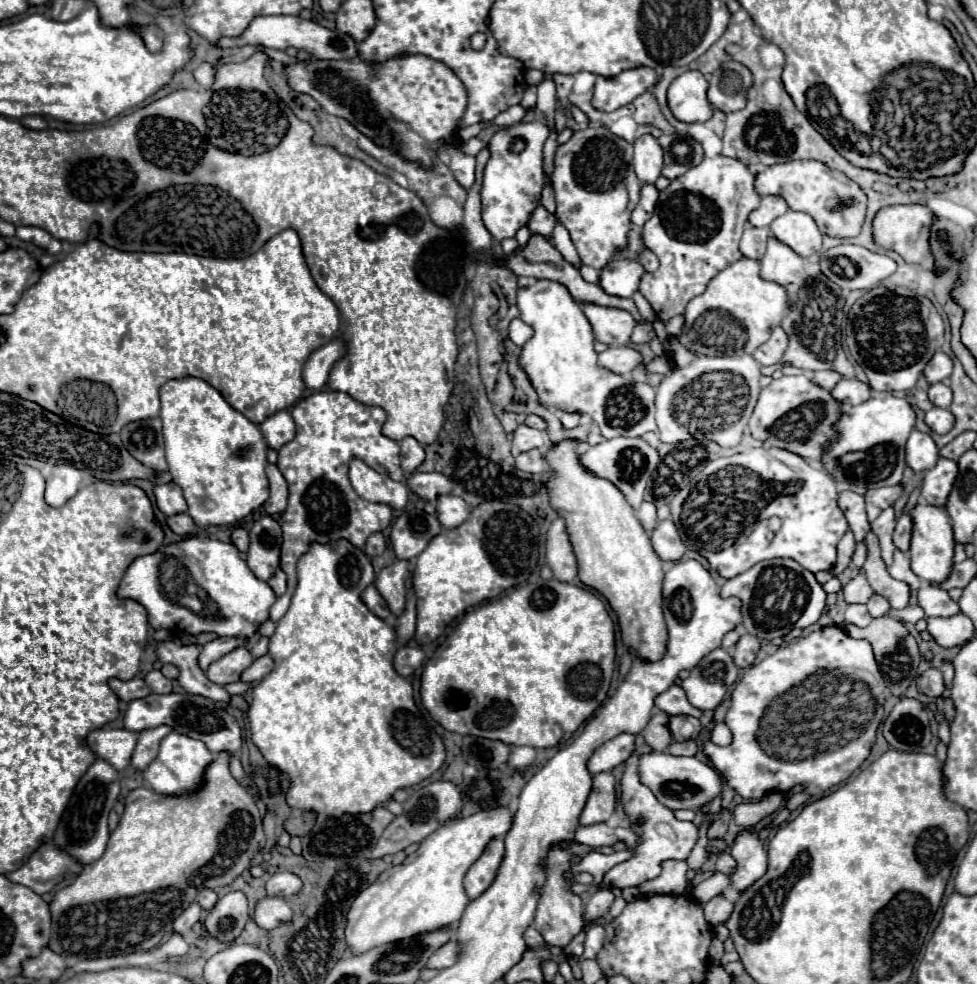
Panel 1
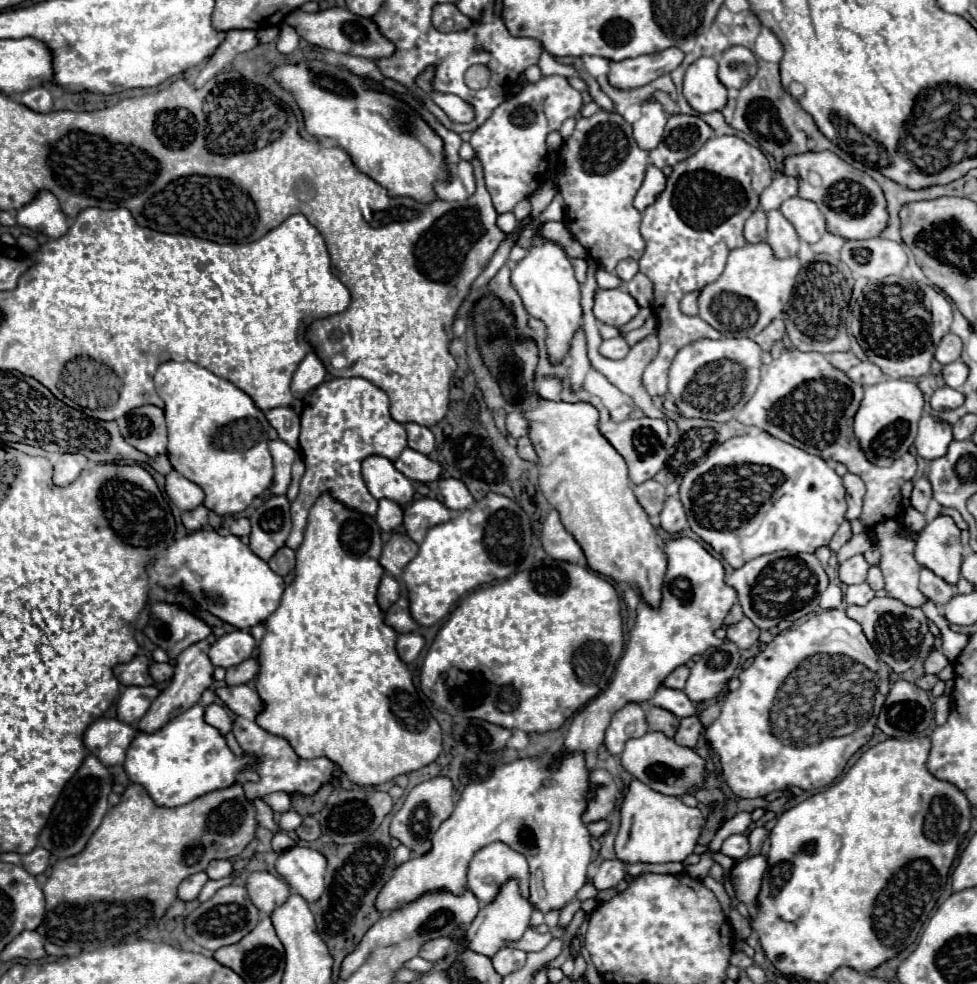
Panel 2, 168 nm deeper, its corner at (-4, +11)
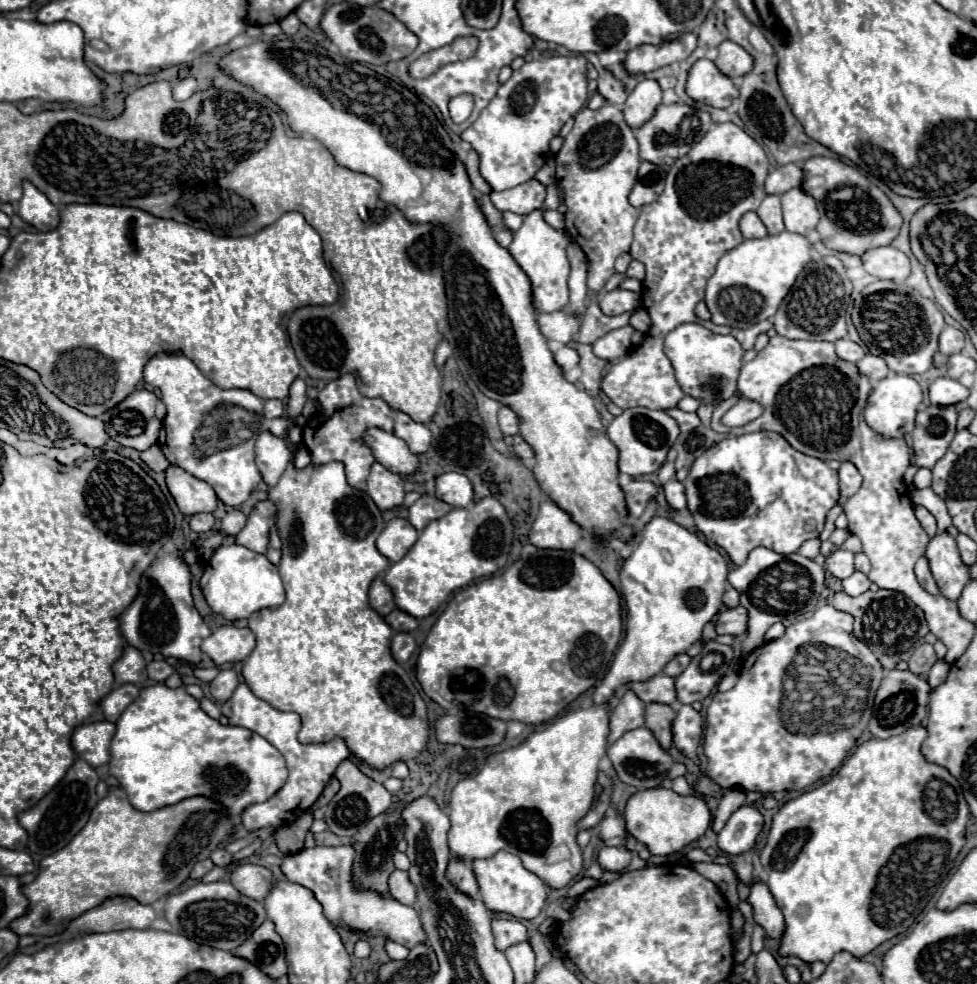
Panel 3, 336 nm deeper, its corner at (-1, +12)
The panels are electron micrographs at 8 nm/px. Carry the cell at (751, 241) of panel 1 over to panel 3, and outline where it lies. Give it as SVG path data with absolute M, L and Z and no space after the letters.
M746 212L742 216L742 220L740 220L740 232L742 232L744 238L764 238L768 234L756 212Z

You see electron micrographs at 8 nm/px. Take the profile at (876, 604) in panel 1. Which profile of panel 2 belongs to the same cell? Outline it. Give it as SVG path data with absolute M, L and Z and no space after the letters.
M871 567L869 569L869 573L867 573L867 585L873 591L881 591L885 587L885 581L883 581L883 575L881 575L881 569L879 567Z

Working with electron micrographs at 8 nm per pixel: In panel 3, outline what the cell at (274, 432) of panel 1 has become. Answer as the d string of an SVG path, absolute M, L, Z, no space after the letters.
M264 400L264 416L266 418L278 418L284 416L284 402L282 400Z

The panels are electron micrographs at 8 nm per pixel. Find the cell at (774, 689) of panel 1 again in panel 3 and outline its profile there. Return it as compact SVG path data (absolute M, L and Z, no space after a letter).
M824 604L810 618L805 618L803 614L799 618L798 624L793 623L792 626L790 624L786 627L786 634L782 638L762 644L760 648L752 650L744 658L742 668L740 668L740 678L738 678L738 682L732 690L716 692L712 696L712 702L706 710L706 728L704 728L704 754L708 758L706 772L724 790L736 788L736 786L746 790L746 792L754 790L754 792L760 792L760 794L776 794L776 792L782 792L782 790L804 790L804 788L812 786L814 782L818 782L822 778L828 778L842 764L842 760L848 756L850 748L856 744L860 734L866 730L866 724L868 724L870 714L872 714L872 700L874 700L876 688L880 686L880 680L882 680L882 674L884 674L882 664L878 662L874 652L864 642L860 642L860 640L856 640L856 636L852 636L852 616L850 614L840 612L840 610L832 608L830 604Z

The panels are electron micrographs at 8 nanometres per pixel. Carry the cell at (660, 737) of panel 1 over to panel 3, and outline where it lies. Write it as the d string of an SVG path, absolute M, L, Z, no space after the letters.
M646 704L646 728L654 734L658 744L664 750L672 748L672 720L676 718L676 712L668 704Z

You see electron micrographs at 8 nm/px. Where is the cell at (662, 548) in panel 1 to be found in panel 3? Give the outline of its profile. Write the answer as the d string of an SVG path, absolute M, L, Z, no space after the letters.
M670 480L670 482L664 486L664 492L666 492L668 504L670 504L674 510L684 510L684 508L686 508L686 496L684 496L684 486L682 486L682 482Z

